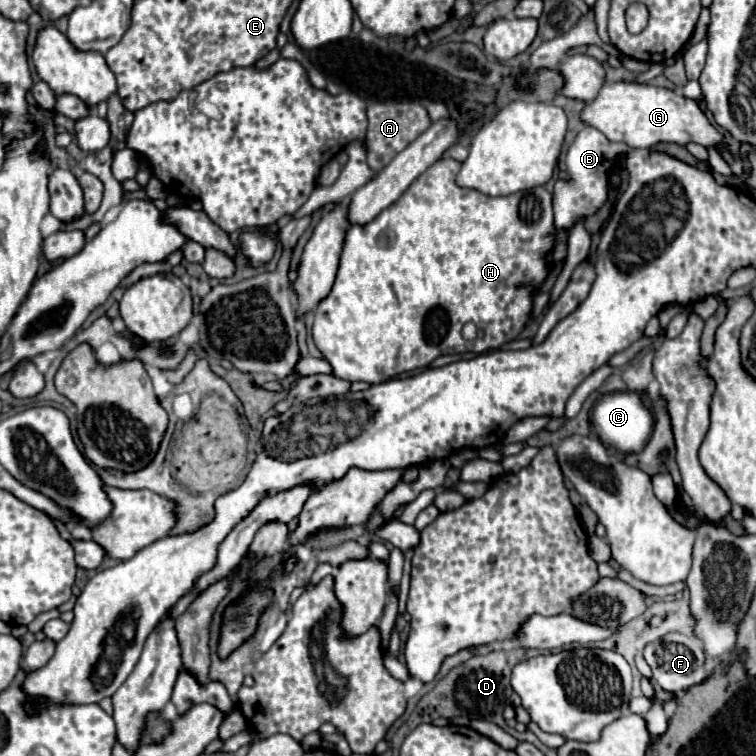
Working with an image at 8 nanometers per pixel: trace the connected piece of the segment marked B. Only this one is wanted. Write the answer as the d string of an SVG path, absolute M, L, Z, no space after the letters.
M586 125L578 133L578 137L574 139L574 143L570 145L570 149L566 153L566 167L568 167L570 181L556 181L556 189L554 189L554 225L556 225L556 229L574 227L574 223L580 217L592 215L604 205L604 201L608 197L608 171L610 171L616 155L624 153L624 151L626 151L626 145L608 141L608 137L604 137L604 133L600 133L592 125Z

